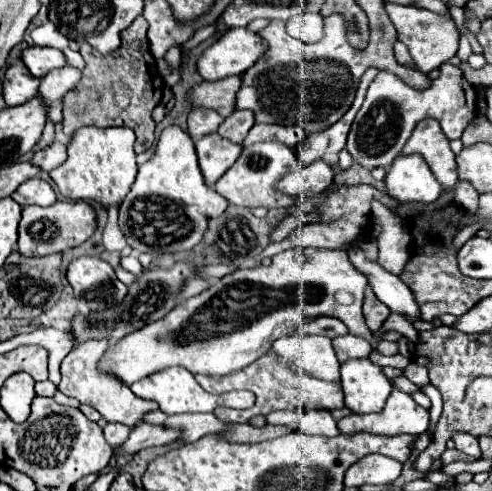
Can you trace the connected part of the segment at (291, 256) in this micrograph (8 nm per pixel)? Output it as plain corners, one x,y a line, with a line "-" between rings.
289,249
279,255
273,255
271,265
259,265
251,269
237,269
231,275
221,277
215,285
205,289
203,293
189,297
181,301
167,317
153,321
151,325
145,325
143,329
137,329
135,333
129,333
121,341
117,341
103,361
99,363
99,369
105,373
117,375
123,383
131,385
159,369
167,369
171,365
181,365
193,375
205,373
205,375
227,375
235,373
259,357
263,357
271,345
285,335
299,333
299,327
307,321
313,321
317,317
337,317
341,319
353,335
363,335
369,339
373,350
377,343
369,329
365,329
365,319
361,313
363,305
363,293
367,287
367,277
359,273
347,259
345,251
329,251
329,249

